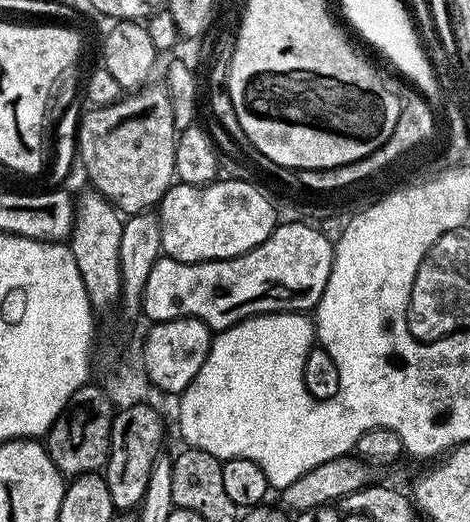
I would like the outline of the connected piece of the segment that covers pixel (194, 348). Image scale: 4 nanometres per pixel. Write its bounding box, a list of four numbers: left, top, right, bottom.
[144,317,213,393]

